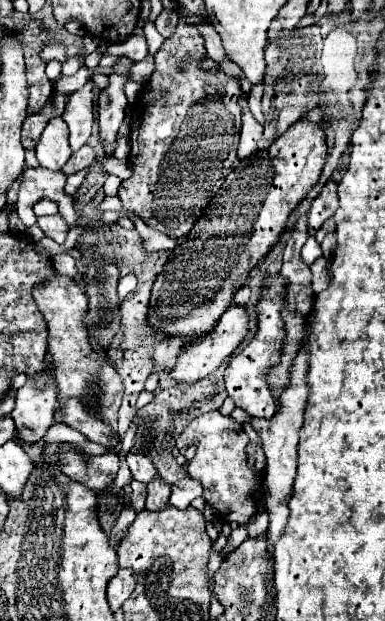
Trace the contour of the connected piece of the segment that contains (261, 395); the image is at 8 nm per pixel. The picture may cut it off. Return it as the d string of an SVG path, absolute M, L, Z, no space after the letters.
M279 274L269 276L261 282L255 338L247 344L247 348L241 350L241 354L233 356L225 368L225 390L229 398L235 402L237 408L245 410L249 416L255 418L273 418L273 414L277 412L277 400L273 398L273 392L265 382L265 374L269 374L269 368L281 362L281 352L285 344L285 324L281 318L281 308L285 306L285 292L287 292L287 280Z

